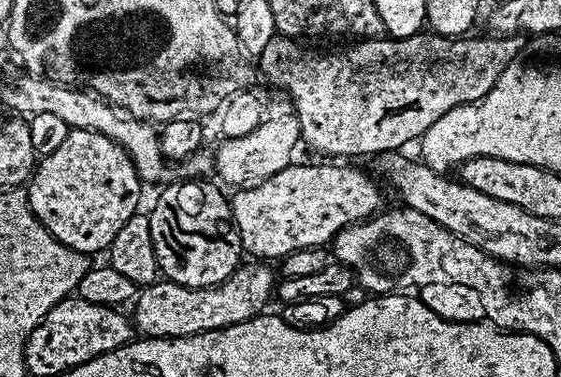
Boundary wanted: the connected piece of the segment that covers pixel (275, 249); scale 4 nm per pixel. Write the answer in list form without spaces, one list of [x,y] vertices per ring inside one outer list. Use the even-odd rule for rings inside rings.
[[[288,163],[281,171],[277,171],[272,177],[267,177],[264,181],[258,183],[248,184],[246,187],[239,187],[234,190],[235,197],[230,198],[231,214],[235,220],[235,228],[239,231],[239,238],[243,244],[244,250],[248,254],[252,253],[252,258],[255,259],[271,259],[267,257],[275,257],[274,259],[282,259],[288,253],[304,249],[305,247],[313,247],[314,245],[323,247],[328,244],[342,229],[347,225],[354,225],[357,221],[365,221],[368,217],[380,212],[381,205],[379,205],[379,189],[375,186],[375,181],[367,173],[362,173],[359,169],[350,169],[350,164],[343,163],[323,163],[327,165],[295,165],[295,163]]]

